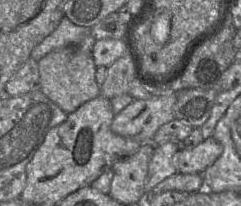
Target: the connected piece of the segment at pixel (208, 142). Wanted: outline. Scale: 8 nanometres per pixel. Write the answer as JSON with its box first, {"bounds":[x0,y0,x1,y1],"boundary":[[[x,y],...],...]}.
{"bounds":[174,137,223,174],"boundary":[[[213,137],[204,139],[192,149],[180,148],[174,155],[174,165],[178,173],[202,174],[221,156],[223,146]]]}

